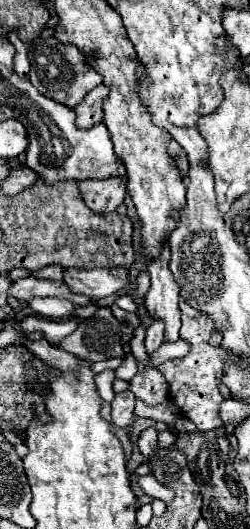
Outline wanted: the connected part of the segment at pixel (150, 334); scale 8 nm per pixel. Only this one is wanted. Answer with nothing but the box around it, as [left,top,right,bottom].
[145,319,165,351]

